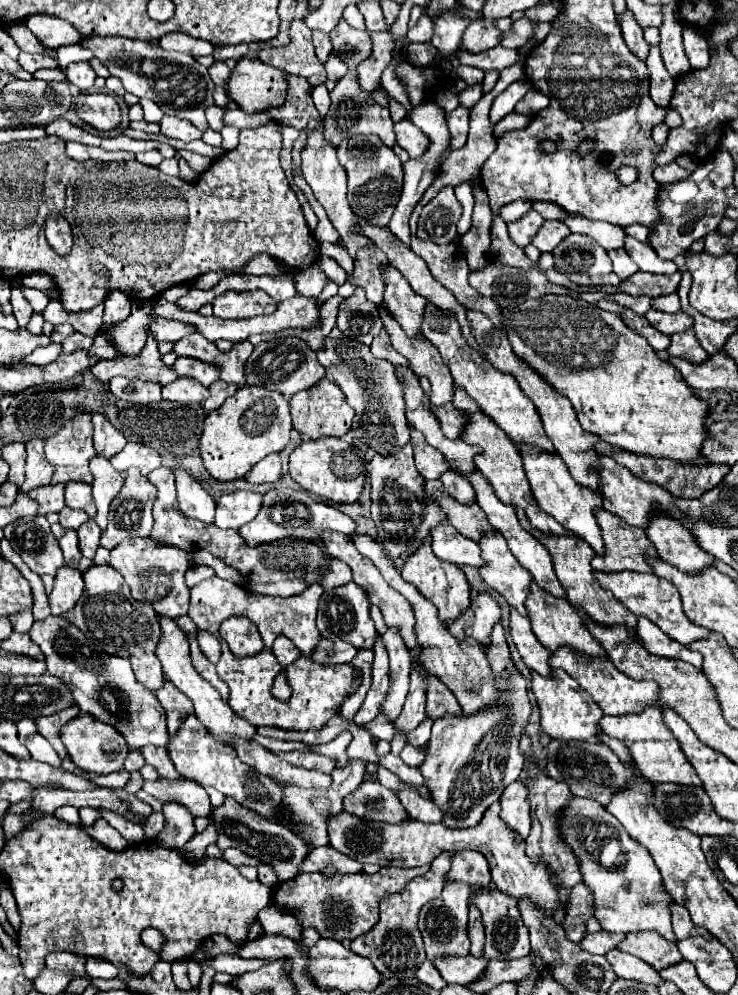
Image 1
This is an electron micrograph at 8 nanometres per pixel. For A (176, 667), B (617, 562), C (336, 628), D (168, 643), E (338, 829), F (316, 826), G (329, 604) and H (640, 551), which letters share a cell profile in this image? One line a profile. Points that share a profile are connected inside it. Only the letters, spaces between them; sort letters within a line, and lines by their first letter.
A D
B H
C G
E
F

